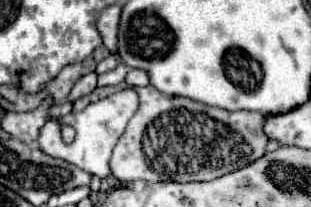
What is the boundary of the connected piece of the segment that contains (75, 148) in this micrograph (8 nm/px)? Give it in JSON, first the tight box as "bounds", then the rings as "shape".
{"bounds":[38,88,138,178],"shape":[[[132,88],[120,90],[104,100],[98,100],[94,104],[88,104],[82,112],[70,112],[68,116],[60,118],[60,122],[70,124],[76,130],[76,138],[72,144],[64,144],[64,140],[60,140],[60,122],[50,120],[42,130],[40,130],[40,138],[38,144],[42,148],[42,152],[46,152],[48,156],[66,160],[70,164],[76,164],[78,168],[96,174],[100,178],[106,178],[110,174],[110,156],[112,156],[112,148],[116,146],[118,138],[122,136],[128,120],[134,116],[134,112],[138,110],[138,96]]]}

